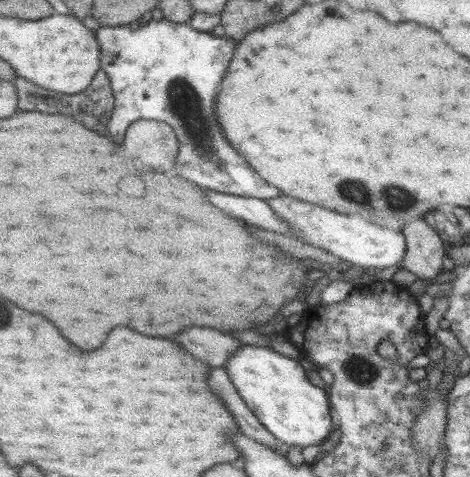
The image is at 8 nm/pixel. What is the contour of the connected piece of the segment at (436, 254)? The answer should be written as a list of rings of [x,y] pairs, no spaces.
[[[421,217],[406,222],[400,232],[406,245],[399,266],[419,279],[433,281],[442,270],[441,258],[447,245]]]

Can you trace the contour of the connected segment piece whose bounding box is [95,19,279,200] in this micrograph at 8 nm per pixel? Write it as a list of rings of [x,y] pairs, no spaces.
[[[161,19],[140,24],[138,21],[135,21],[125,26],[100,26],[95,30],[95,39],[99,42],[98,49],[101,50],[101,53],[99,53],[99,69],[107,75],[107,79],[109,79],[110,82],[110,89],[114,96],[114,107],[109,115],[111,116],[111,118],[109,118],[109,124],[115,124],[115,134],[117,134],[117,136],[111,136],[113,140],[117,140],[117,138],[121,140],[125,128],[127,128],[131,122],[135,122],[135,120],[149,119],[165,122],[165,124],[168,124],[172,128],[178,144],[177,156],[175,157],[177,176],[181,176],[181,178],[185,178],[185,180],[189,180],[189,182],[193,182],[193,184],[197,184],[197,186],[201,186],[201,188],[209,188],[209,190],[230,195],[258,198],[261,200],[279,196],[279,192],[277,192],[273,186],[267,186],[267,184],[257,176],[257,173],[252,168],[249,168],[246,162],[243,162],[243,157],[238,152],[235,152],[235,150],[231,148],[231,145],[225,141],[225,137],[221,134],[221,129],[217,126],[217,122],[215,122],[214,112],[211,110],[211,108],[213,108],[213,102],[215,102],[213,96],[215,96],[215,90],[217,90],[218,87],[217,84],[219,84],[220,79],[223,78],[223,74],[225,74],[225,70],[227,70],[228,62],[231,60],[234,51],[235,43],[230,38],[199,32],[198,30],[191,29],[191,26],[188,26],[187,23],[175,23]]]

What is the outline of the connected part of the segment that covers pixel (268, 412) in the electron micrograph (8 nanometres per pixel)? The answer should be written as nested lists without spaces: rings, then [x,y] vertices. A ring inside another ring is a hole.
[[[241,344],[243,346],[231,353],[223,368],[247,408],[283,448],[321,444],[331,433],[334,420],[325,388],[309,383],[297,361],[269,350],[263,344]]]

